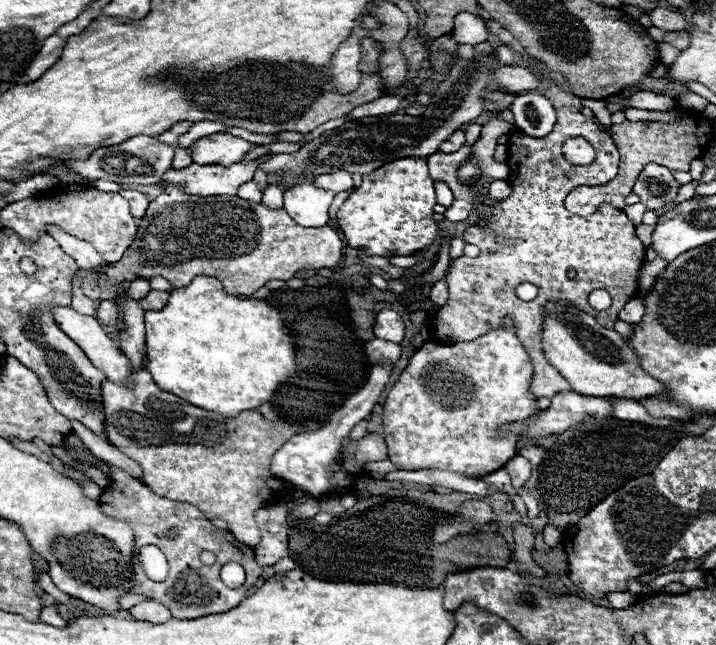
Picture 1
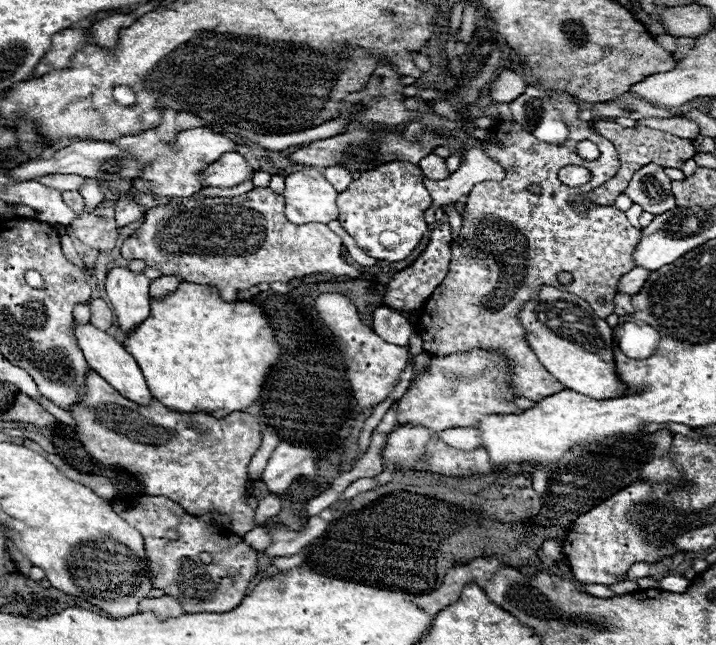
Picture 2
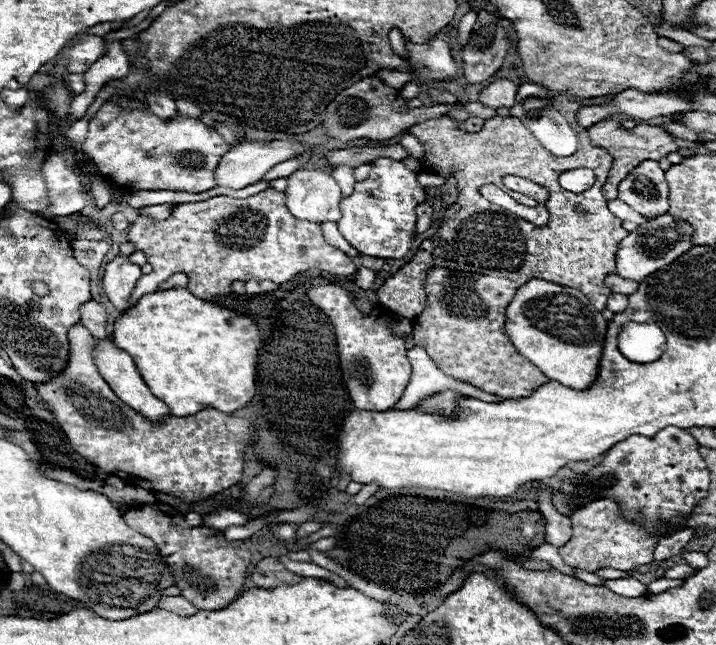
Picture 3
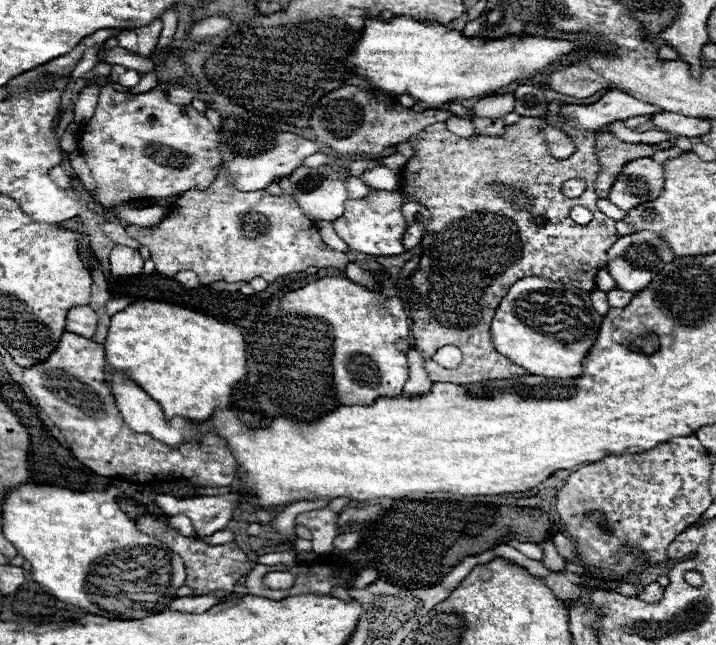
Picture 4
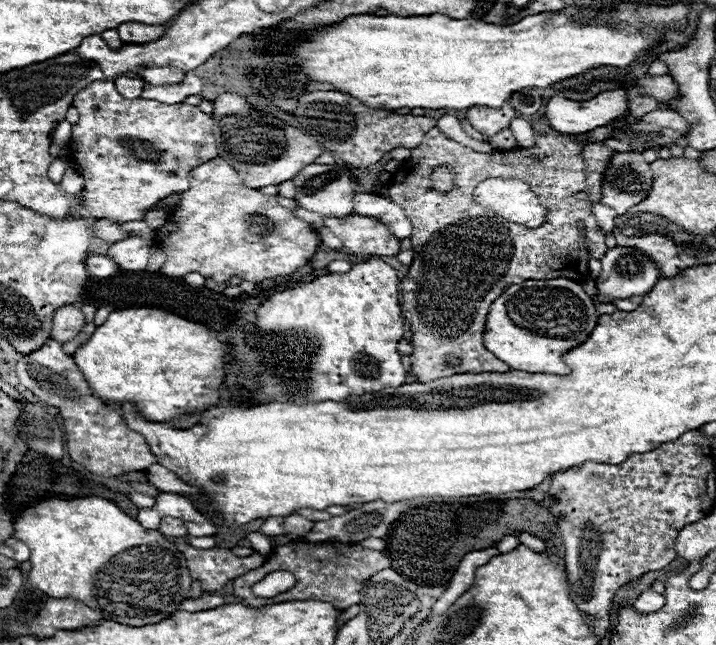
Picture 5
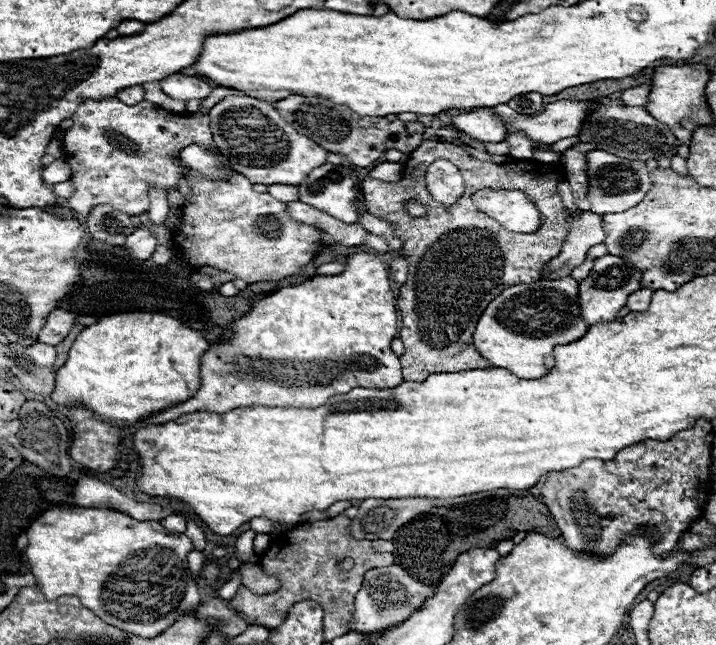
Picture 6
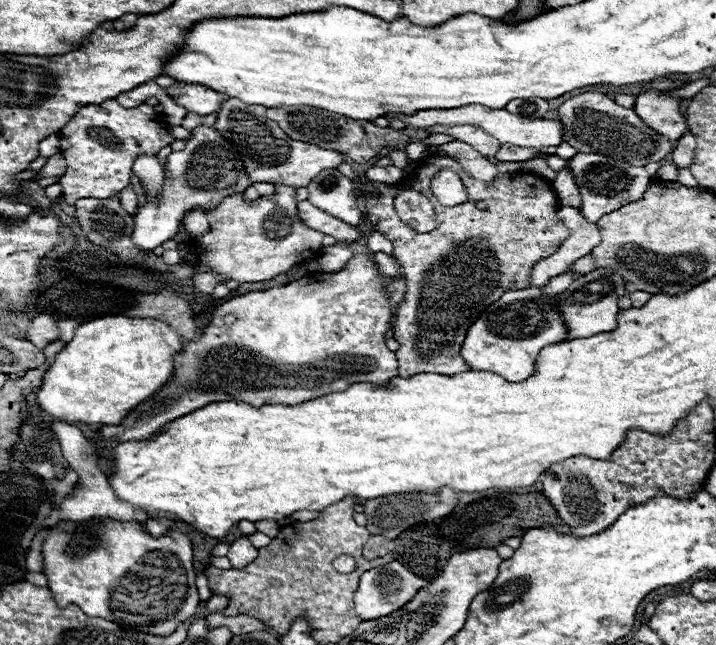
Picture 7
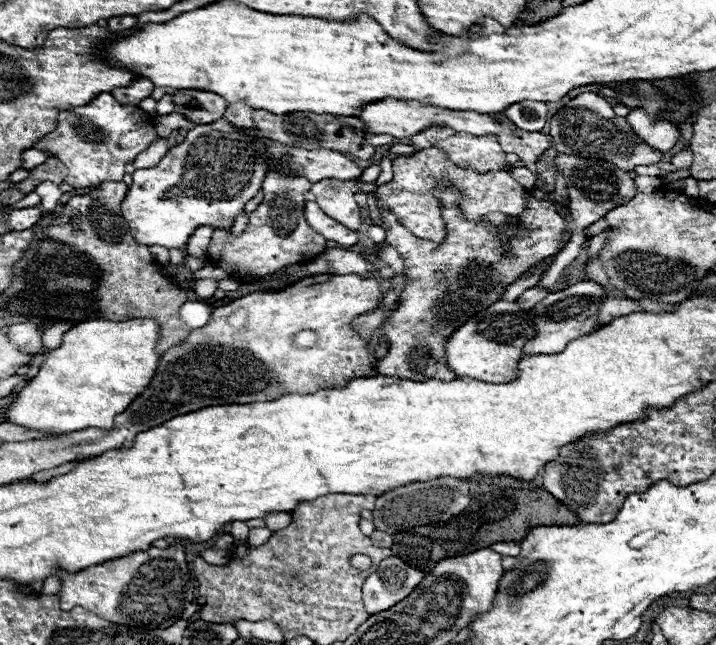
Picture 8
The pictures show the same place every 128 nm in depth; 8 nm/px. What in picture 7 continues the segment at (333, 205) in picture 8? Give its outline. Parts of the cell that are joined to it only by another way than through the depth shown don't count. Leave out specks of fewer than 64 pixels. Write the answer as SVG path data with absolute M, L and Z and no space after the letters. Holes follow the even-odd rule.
M336 168L320 172L320 176L308 184L308 202L352 226L358 226L362 220L362 212L356 204L354 182L342 176Z

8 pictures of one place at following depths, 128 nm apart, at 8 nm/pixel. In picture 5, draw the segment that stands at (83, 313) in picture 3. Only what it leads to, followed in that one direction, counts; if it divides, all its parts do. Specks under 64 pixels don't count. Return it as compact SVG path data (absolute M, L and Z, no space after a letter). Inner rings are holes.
M62 306L54 314L52 338L58 342L70 342L72 338L76 338L82 332L84 324L86 324L86 320L78 306Z

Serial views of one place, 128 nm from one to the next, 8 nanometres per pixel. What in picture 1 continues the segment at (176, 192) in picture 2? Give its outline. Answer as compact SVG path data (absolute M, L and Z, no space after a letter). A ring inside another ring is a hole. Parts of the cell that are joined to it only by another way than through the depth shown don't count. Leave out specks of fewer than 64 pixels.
M212 134L212 136L204 136L200 140L194 142L194 152L192 152L192 160L196 164L222 164L222 166L230 166L236 162L242 162L244 156L256 148L256 144L232 136L232 134Z

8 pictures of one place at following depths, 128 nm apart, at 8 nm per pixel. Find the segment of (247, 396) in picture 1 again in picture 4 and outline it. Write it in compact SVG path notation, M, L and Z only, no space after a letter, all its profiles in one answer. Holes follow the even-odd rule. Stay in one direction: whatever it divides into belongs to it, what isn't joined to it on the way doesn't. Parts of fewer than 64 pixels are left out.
M138 300L138 302L130 304L126 310L114 314L112 320L110 320L110 328L108 328L108 336L106 336L106 342L104 342L104 350L106 350L106 362L108 362L108 366L114 368L114 370L128 372L128 376L132 380L136 380L136 384L142 384L142 388L156 402L160 402L166 418L172 418L172 416L188 416L188 420L206 420L208 416L212 416L214 410L226 410L230 406L230 402L232 402L232 390L234 390L234 386L238 386L240 382L244 382L246 376L248 376L246 340L244 340L244 332L242 332L242 328L238 324L234 324L234 322L220 322L220 320L208 316L208 314L202 314L202 312L196 312L196 310L178 306L178 304L168 304L168 302Z

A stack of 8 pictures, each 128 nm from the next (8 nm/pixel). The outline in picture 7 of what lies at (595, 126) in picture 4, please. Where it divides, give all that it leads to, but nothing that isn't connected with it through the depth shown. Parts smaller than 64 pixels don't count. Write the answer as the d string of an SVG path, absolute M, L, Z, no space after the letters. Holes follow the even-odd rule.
M468 104L464 108L448 108L448 110L432 110L432 112L416 112L414 116L404 116L404 114L388 114L388 120L400 118L406 124L412 124L416 128L426 128L426 126L436 126L436 124L476 124L490 136L496 136L502 144L510 142L516 146L558 146L562 144L564 138L564 126L558 118L538 118L538 120L528 120L516 114L502 110L490 110L480 104Z

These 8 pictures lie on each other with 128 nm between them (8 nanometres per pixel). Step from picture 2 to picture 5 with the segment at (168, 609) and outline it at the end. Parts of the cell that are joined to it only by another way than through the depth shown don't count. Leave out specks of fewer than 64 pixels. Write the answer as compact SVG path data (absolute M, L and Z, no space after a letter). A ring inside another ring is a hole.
M208 594L208 596L200 596L200 598L188 598L184 602L180 602L180 610L186 612L202 612L202 610L210 610L216 606L224 606L224 598L216 596L216 594Z

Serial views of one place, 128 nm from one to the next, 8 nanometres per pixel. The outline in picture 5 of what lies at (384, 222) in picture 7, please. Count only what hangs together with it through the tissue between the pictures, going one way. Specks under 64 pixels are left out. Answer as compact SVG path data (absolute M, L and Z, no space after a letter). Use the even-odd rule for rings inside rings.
M546 116L532 124L536 144L532 148L514 148L514 150L494 150L494 152L476 152L466 148L448 136L444 136L438 128L432 128L418 148L412 148L412 156L394 170L390 184L382 186L380 194L388 196L392 202L400 204L408 218L412 220L412 244L414 244L414 260L410 264L408 274L400 282L402 290L402 310L404 318L412 330L412 344L414 352L412 358L412 372L416 374L418 382L432 382L444 376L454 374L480 374L480 372L508 372L510 366L498 360L492 352L486 350L482 334L486 316L490 312L492 302L510 286L522 280L548 280L548 278L570 278L582 282L588 278L588 260L594 256L602 260L604 252L608 250L604 240L604 232L598 226L596 216L592 214L592 204L586 200L576 200L576 192L586 192L586 174L584 174L584 160L582 150L584 142L576 136L566 136L562 132L552 132ZM450 166L454 174L454 186L448 192L438 192L430 184L430 174L440 168ZM486 178L516 178L526 182L538 196L540 204L546 208L546 220L538 228L524 228L520 224L504 222L496 218L496 214L488 214L478 204L474 204L474 188ZM578 222L584 222L584 236L580 234ZM448 354L456 354L462 362L458 366L446 366L444 358Z

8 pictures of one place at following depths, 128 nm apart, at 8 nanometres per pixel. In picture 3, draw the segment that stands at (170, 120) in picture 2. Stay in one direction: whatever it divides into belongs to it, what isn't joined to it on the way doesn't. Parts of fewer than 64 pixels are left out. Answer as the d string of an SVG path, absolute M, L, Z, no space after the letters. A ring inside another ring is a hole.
M160 90L160 92L152 92L148 94L148 104L150 104L150 110L162 118L162 120L172 120L172 116L176 116L176 104L174 100L170 98L168 92Z

